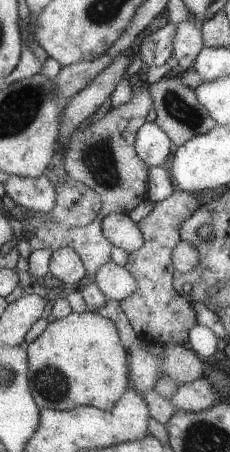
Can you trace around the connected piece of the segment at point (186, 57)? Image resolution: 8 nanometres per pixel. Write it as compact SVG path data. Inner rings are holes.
M181 22L177 24L175 36L173 36L173 58L183 62L185 66L193 66L199 50L203 48L203 32L197 24Z

